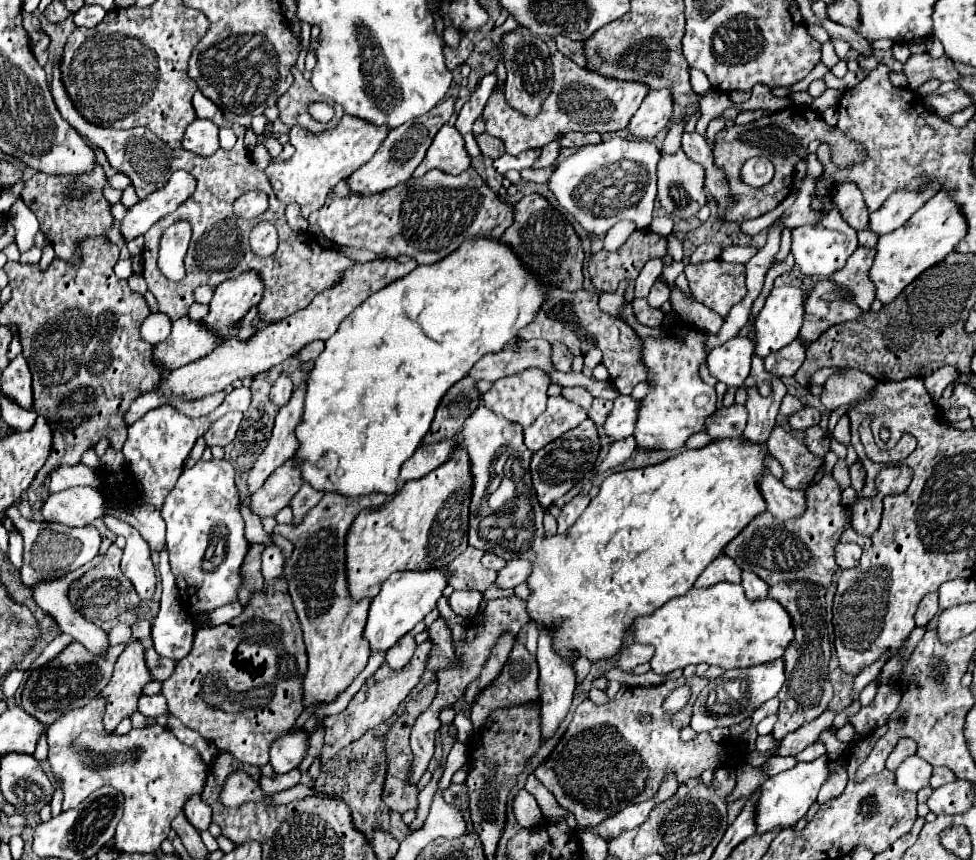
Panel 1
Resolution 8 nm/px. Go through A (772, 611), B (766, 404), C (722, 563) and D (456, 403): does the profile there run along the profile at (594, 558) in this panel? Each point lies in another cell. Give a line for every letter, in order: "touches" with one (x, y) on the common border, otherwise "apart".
A: touches (661, 606)
B: touches (754, 442)
C: touches (705, 568)
D: touches (467, 417)

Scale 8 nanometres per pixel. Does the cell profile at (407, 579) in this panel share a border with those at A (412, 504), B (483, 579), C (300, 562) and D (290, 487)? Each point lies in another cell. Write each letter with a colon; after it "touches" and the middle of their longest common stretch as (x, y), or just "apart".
A: touches (404, 570)
B: touches (446, 576)
C: touches (364, 627)
D: apart

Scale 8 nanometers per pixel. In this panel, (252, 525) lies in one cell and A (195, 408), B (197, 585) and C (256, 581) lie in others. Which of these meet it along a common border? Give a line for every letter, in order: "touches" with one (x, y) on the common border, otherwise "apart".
A: apart
B: touches (244, 526)
C: touches (257, 543)

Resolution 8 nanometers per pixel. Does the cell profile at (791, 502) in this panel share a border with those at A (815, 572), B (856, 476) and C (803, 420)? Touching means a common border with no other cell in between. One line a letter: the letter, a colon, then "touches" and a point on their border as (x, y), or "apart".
A: touches (794, 516)
B: apart
C: apart

